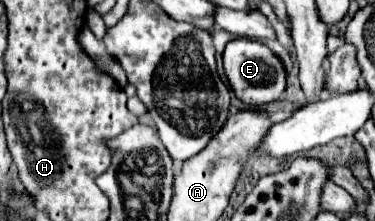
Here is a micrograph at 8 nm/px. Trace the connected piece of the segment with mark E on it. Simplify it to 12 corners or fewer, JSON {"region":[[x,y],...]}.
{"region":[[231,40],[223,68],[245,104],[281,98],[285,68],[265,44]]}

